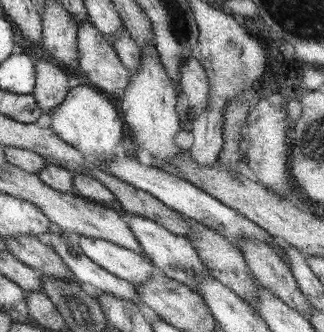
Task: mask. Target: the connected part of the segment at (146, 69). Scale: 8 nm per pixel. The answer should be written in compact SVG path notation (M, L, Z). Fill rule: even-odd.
M155 43L144 47L141 52L140 69L131 73L128 86L121 92L120 110L124 113L124 124L136 139L134 143L138 150L149 152L154 158L153 168L165 172L171 167L171 159L175 158L180 150L174 140L176 133L181 130L179 115L176 112L179 92L160 61Z

